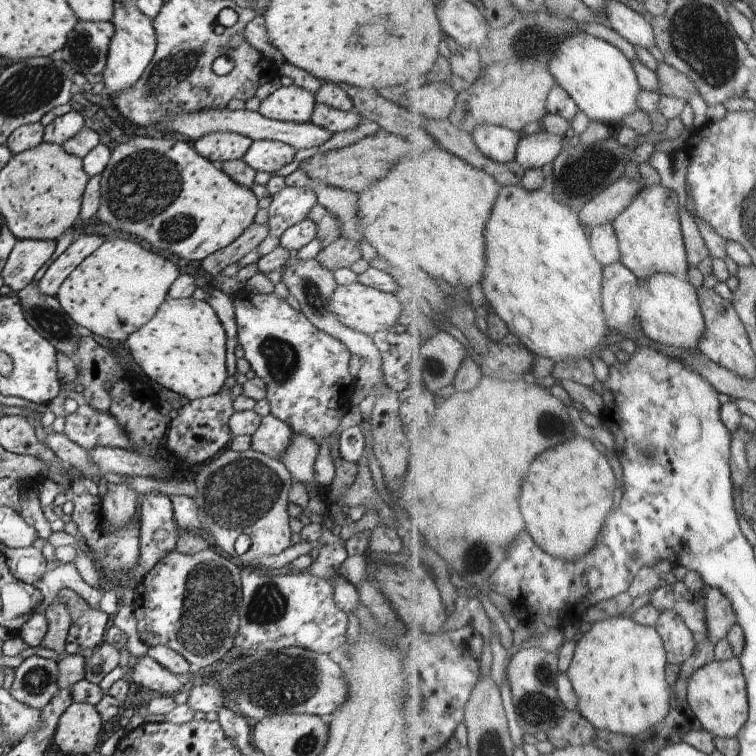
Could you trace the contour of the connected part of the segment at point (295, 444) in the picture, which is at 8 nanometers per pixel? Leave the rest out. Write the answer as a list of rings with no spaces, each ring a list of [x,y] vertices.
[[[293,434],[290,438],[290,446],[280,456],[280,461],[288,467],[293,480],[301,482],[305,486],[316,483],[314,474],[314,462],[318,456],[320,446],[315,441],[304,435]]]

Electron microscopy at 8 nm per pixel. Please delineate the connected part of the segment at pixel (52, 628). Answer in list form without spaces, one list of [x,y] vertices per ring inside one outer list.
[[[53,602],[48,606],[45,615],[48,623],[48,630],[46,630],[46,636],[44,636],[41,646],[57,652],[62,660],[67,655],[65,644],[71,624],[70,614],[68,614],[66,606]]]

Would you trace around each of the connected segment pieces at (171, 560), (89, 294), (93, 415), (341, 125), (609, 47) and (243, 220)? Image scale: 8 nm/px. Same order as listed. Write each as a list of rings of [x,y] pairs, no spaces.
[[[208,549],[198,554],[185,555],[174,550],[155,564],[133,589],[132,608],[137,620],[138,645],[147,649],[164,645],[185,658],[193,669],[220,663],[220,658],[232,650],[234,636],[240,628],[243,596],[241,565],[228,557]]]
[[[118,238],[104,244],[72,270],[56,294],[60,306],[78,326],[92,334],[124,343],[156,314],[169,296],[180,268],[132,240]]]
[[[83,404],[65,418],[64,434],[87,451],[94,446],[110,446],[131,450],[134,448],[132,440],[128,438],[124,426],[108,412],[100,412]]]
[[[320,102],[314,104],[314,112],[312,112],[311,122],[316,126],[322,126],[324,130],[328,130],[330,134],[346,132],[352,130],[354,126],[358,126],[364,120],[358,111],[341,111],[332,106],[324,106]]]
[[[582,30],[568,36],[556,50],[550,70],[579,102],[581,110],[592,120],[608,122],[617,130],[622,120],[640,110],[640,94],[644,87],[634,61],[616,44]]]
[[[135,136],[114,148],[100,175],[100,206],[96,217],[114,230],[138,236],[156,250],[171,250],[186,260],[204,260],[222,250],[254,222],[262,203],[250,188],[234,182],[217,164],[200,156],[192,144],[169,136]]]

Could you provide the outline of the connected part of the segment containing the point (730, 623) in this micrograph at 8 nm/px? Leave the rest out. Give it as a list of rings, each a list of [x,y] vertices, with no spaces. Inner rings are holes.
[[[710,587],[707,591],[710,635],[715,642],[729,638],[736,624],[740,624],[740,614],[734,600],[722,588]]]

